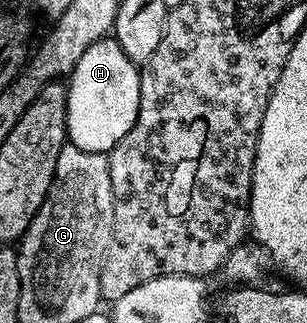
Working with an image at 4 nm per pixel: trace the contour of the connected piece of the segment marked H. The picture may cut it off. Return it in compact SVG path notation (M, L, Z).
M112 36L96 40L84 56L80 56L76 68L68 76L66 87L66 137L69 145L80 148L84 152L96 152L109 155L110 149L136 124L140 112L140 80L139 67L128 56L124 56L124 48Z

